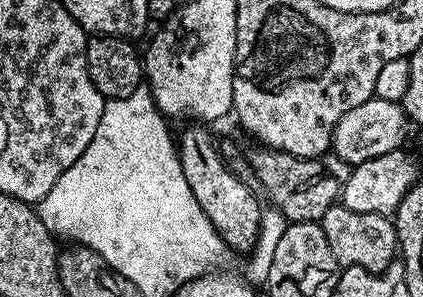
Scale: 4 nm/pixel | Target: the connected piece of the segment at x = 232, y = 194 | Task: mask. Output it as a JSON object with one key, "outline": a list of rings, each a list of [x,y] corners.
{"outline":[[[188,125],[184,136],[179,136],[178,150],[180,152],[180,164],[182,173],[186,173],[186,181],[190,185],[190,193],[202,205],[202,213],[210,217],[210,225],[222,237],[225,248],[236,251],[251,252],[256,246],[256,240],[260,234],[261,200],[254,193],[246,189],[230,169],[226,166],[223,157],[219,153],[217,140],[212,139],[204,125]]]}

